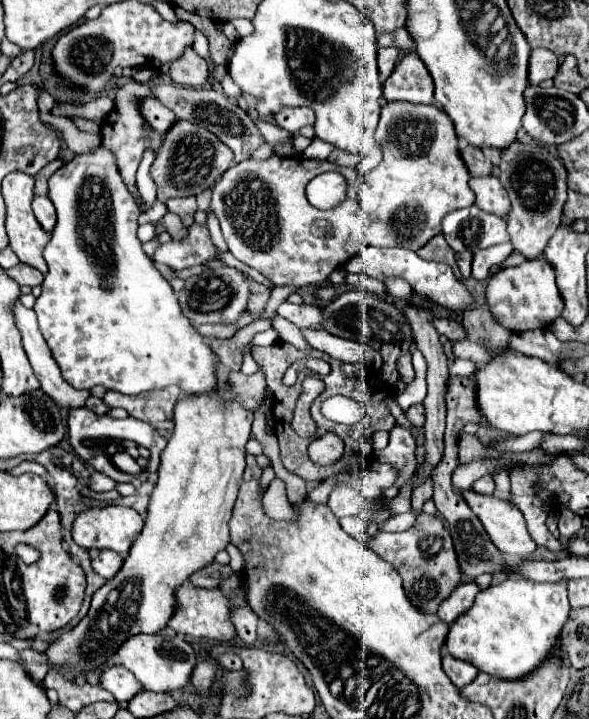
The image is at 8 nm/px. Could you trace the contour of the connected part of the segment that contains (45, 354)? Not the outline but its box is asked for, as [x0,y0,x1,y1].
[11,298,89,410]

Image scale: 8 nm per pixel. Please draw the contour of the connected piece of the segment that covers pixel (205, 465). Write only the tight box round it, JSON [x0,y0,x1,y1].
[45,382,253,680]

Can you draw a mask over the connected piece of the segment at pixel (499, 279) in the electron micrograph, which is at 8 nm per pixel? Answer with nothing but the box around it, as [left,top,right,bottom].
[485,260,563,332]

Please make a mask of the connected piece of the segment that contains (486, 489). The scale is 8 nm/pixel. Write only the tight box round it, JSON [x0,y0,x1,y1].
[471,476,495,494]

